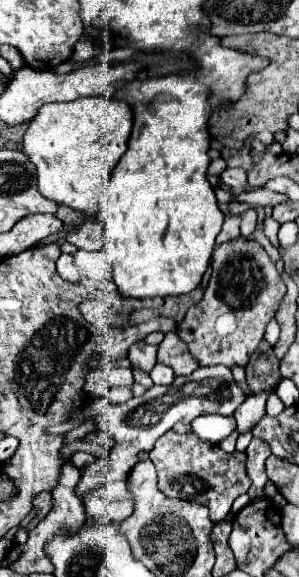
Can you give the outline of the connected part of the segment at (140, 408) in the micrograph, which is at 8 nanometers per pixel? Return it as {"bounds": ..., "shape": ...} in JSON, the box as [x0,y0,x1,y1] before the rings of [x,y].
{"bounds":[66,366,246,500],"shape":[[[224,366],[212,368],[198,368],[190,376],[180,376],[174,380],[172,386],[152,386],[146,394],[136,396],[124,404],[106,402],[106,398],[92,398],[86,406],[78,406],[66,418],[66,422],[88,422],[94,420],[98,430],[108,432],[116,440],[116,462],[109,464],[107,459],[96,459],[90,464],[80,479],[76,488],[76,495],[80,500],[92,489],[101,486],[105,480],[126,480],[130,470],[138,464],[140,452],[150,452],[156,440],[170,430],[176,422],[190,424],[194,418],[202,414],[222,414],[234,416],[234,410],[246,400],[240,386],[234,382],[232,372]]]}

